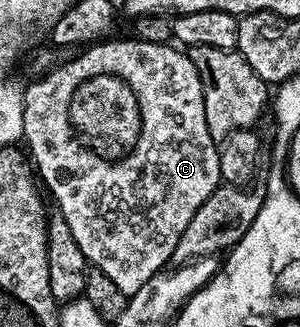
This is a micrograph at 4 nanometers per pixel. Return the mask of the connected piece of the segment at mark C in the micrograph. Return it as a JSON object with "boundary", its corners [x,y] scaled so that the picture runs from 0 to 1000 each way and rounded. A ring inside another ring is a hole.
{"boundary":[[[347,119],[330,131],[297,135],[277,156],[257,159],[267,165],[243,187],[227,187],[217,199],[190,196],[137,232],[147,235],[137,248],[120,248],[107,263],[80,272],[77,428],[93,431],[97,459],[90,456],[90,465],[113,495],[117,526],[143,575],[150,581],[160,575],[173,587],[173,602],[187,612],[183,636],[220,670],[233,709],[247,716],[247,743],[273,755],[273,780],[293,798],[297,813],[367,841],[393,890],[437,902],[570,801],[580,755],[593,755],[593,731],[607,731],[607,706],[620,706],[633,670],[647,670],[647,645],[660,645],[660,633],[687,621],[693,599],[720,581],[720,569],[737,563],[740,550],[730,523],[727,443],[710,431],[687,388],[673,254],[660,242],[660,217],[623,159],[597,147],[573,150],[570,135],[530,138],[450,119],[373,122]]]}

